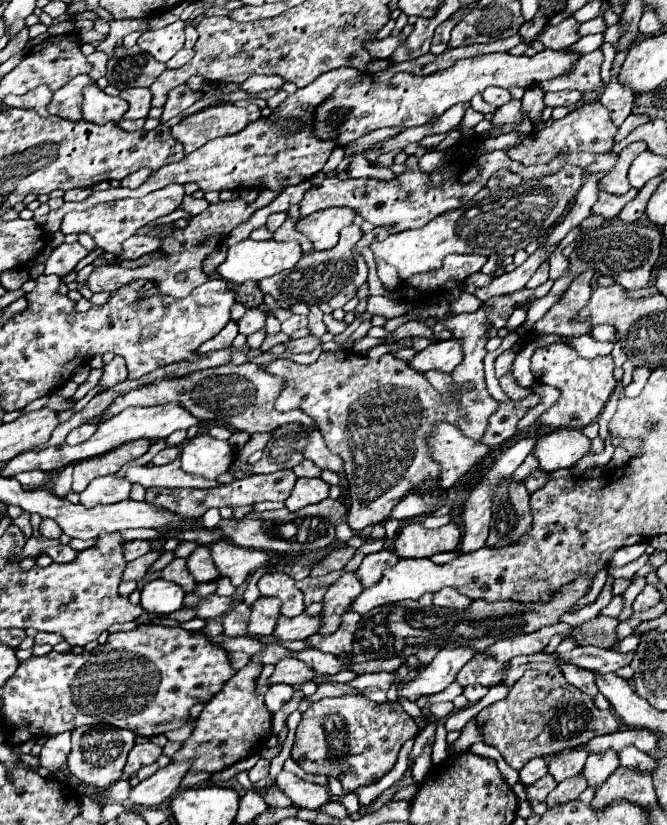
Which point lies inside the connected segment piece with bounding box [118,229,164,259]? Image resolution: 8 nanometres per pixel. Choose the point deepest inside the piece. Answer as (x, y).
(141, 243)

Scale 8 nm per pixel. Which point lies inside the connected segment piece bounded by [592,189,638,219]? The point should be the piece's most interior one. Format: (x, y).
(608, 206)

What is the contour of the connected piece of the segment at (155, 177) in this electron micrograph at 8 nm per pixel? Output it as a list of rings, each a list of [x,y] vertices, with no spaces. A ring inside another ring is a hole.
[[[340,67],[328,73],[322,73],[312,85],[306,85],[304,89],[298,89],[294,95],[288,95],[288,99],[272,111],[268,119],[260,117],[246,129],[242,129],[236,135],[220,137],[208,141],[204,147],[196,149],[194,153],[186,155],[182,161],[168,163],[154,171],[140,187],[128,189],[128,187],[112,187],[108,191],[96,191],[90,197],[86,197],[88,209],[94,207],[100,201],[114,201],[114,199],[126,199],[126,197],[144,197],[150,191],[162,189],[168,183],[196,183],[204,193],[208,191],[240,191],[240,189],[276,189],[278,193],[284,191],[290,185],[298,185],[310,177],[314,177],[318,171],[322,171],[324,163],[328,161],[334,143],[322,141],[310,133],[310,123],[314,109],[336,89],[336,85],[344,79],[358,81],[360,73],[356,69]]]

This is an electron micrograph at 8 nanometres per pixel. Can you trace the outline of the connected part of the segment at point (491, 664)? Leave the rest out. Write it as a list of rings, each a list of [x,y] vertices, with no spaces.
[[[476,653],[472,657],[472,661],[468,661],[456,681],[466,687],[466,685],[486,685],[486,687],[492,687],[492,685],[498,685],[502,681],[502,669],[506,669],[508,663],[498,663],[494,661],[492,657],[484,657],[482,653]]]

